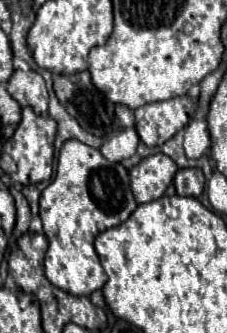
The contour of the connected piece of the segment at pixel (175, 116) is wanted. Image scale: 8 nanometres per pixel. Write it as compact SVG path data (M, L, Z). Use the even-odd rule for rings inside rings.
M187 95L143 105L135 111L135 129L147 147L161 147L181 131L195 113L195 101Z

